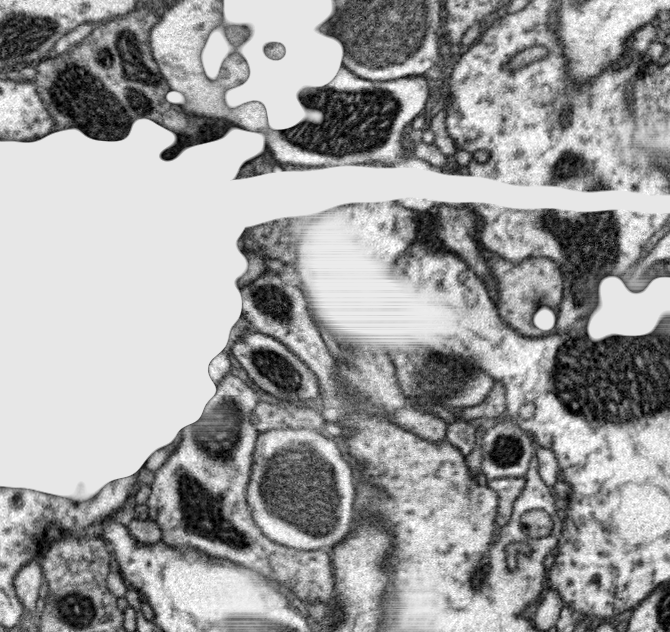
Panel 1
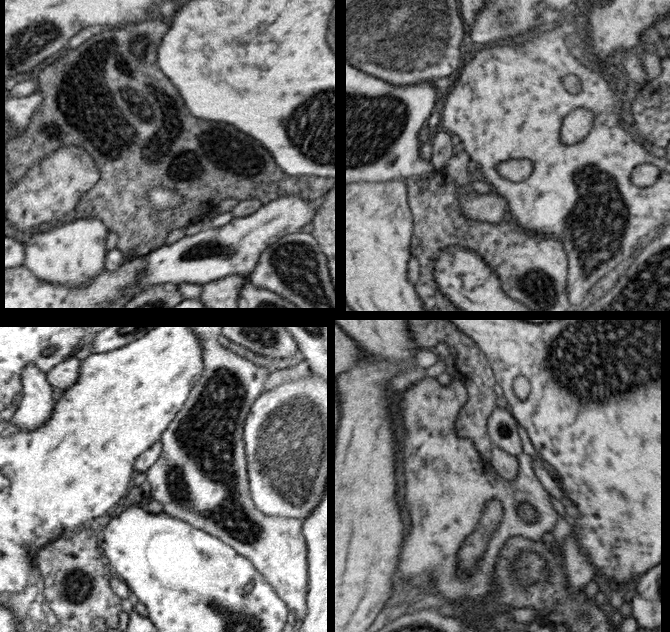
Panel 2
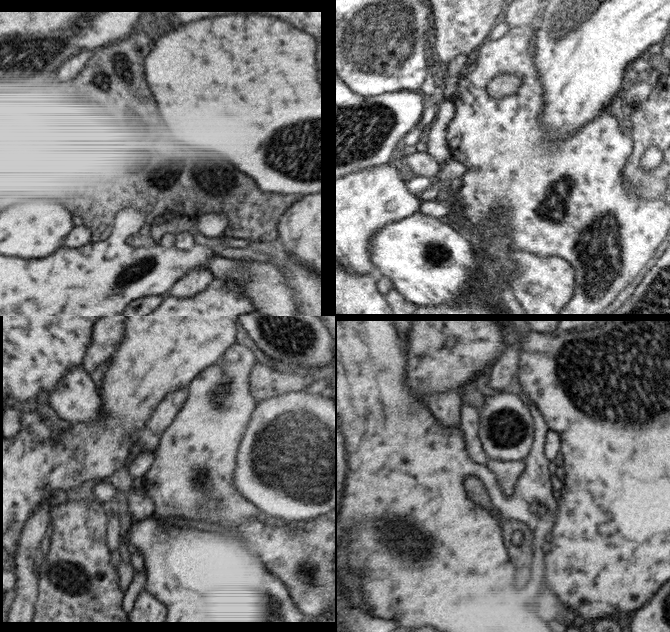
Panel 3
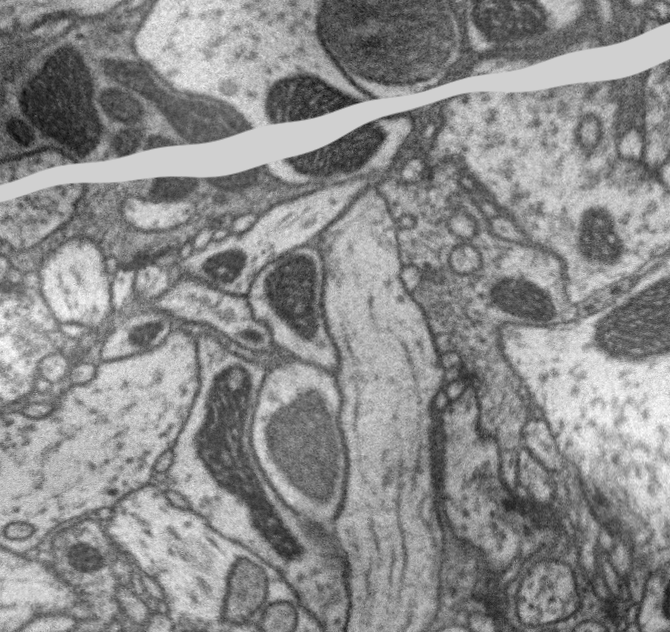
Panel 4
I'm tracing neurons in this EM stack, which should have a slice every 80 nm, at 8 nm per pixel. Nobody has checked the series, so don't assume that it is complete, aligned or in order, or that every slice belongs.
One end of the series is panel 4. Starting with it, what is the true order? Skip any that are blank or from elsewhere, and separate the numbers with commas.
4, 2, 1, 3

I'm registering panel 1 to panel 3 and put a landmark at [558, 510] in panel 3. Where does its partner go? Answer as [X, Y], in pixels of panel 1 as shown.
[556, 522]

